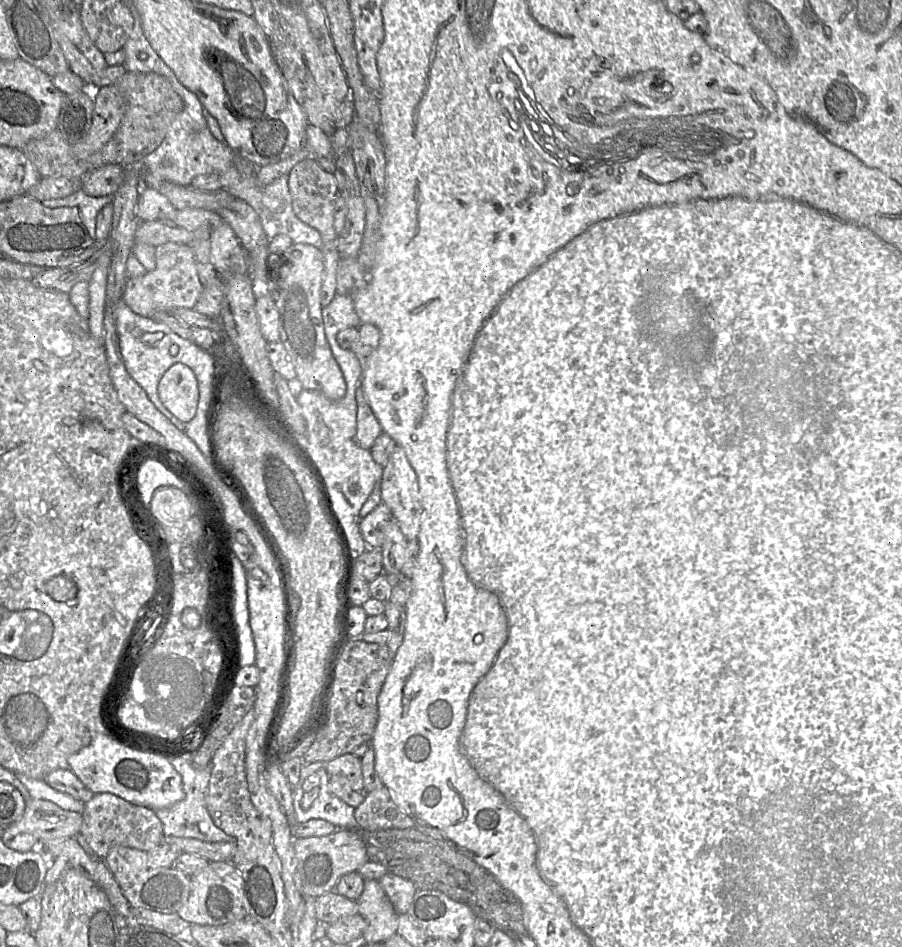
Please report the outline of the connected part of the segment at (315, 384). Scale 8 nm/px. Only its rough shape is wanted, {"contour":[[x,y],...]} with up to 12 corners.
{"contour":[[293,243],[268,274],[283,343],[303,390],[346,381],[326,339],[323,257]]}

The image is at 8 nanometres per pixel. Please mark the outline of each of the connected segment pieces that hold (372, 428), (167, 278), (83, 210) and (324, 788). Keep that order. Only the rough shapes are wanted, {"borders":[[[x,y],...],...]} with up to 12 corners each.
{"borders":[[[356,389],[357,442],[370,450],[383,430]],[[155,247],[156,266],[126,279],[122,301],[155,317],[193,309],[201,284],[190,247]],[[79,189],[68,197],[44,200],[44,207],[77,208],[95,239],[97,215],[114,195],[92,197]],[[325,768],[317,772],[320,792],[308,810],[297,784],[295,823],[322,819],[337,829],[357,830],[355,808],[335,796]]]}

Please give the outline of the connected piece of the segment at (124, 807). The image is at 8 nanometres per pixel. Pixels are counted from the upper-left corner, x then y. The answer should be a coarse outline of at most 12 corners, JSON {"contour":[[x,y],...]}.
{"contour":[[110,793],[84,803],[79,833],[104,859],[163,841],[154,809]]}

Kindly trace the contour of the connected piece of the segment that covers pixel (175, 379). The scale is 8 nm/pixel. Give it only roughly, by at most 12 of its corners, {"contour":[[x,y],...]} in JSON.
{"contour":[[173,364],[158,385],[162,404],[181,422],[196,414],[193,371]]}

